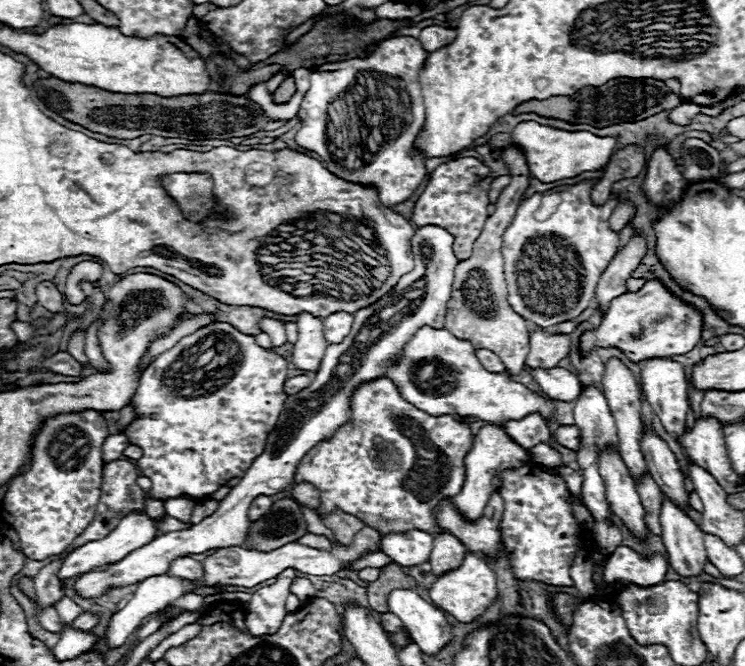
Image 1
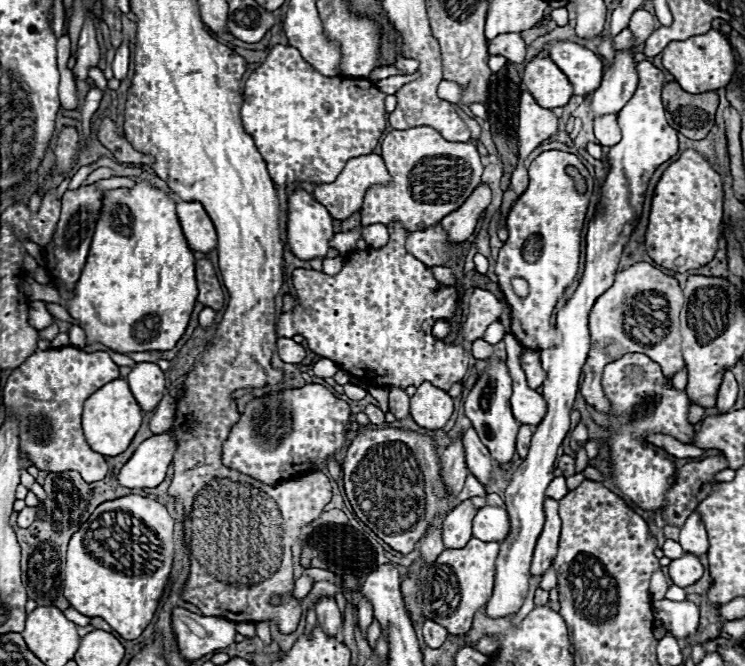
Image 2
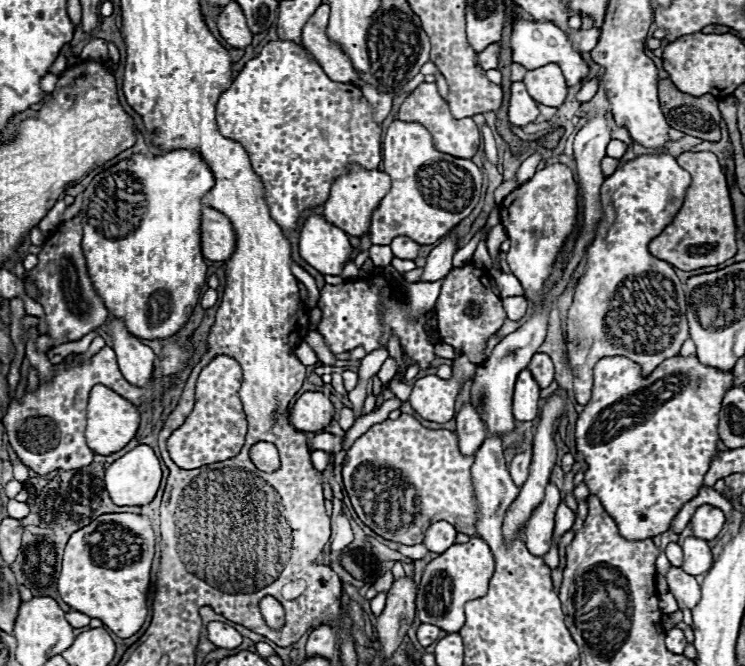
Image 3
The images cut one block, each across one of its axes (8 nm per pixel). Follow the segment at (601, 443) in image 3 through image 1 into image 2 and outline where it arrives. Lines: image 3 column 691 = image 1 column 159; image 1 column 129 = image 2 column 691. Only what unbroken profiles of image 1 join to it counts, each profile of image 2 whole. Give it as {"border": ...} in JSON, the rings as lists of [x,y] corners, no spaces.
{"border":[[[626,354],[604,368],[602,386],[612,402],[614,412],[608,416],[608,432],[610,438],[608,450],[612,458],[612,480],[620,488],[620,492],[642,510],[660,510],[664,504],[666,488],[674,478],[674,462],[666,456],[662,448],[644,446],[646,432],[662,432],[678,438],[680,442],[690,442],[694,438],[694,426],[688,422],[688,406],[690,400],[686,392],[678,392],[672,388],[670,380],[666,380],[660,372],[660,366],[650,360],[646,354]]]}

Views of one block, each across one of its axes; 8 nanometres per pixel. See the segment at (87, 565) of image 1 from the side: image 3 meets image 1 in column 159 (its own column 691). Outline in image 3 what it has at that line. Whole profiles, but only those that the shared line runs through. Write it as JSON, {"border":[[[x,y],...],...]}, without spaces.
{"border":[[[704,504],[696,510],[696,514],[692,516],[690,524],[692,524],[692,532],[694,536],[698,536],[700,540],[714,540],[718,536],[718,532],[724,526],[724,514],[720,508]]]}

